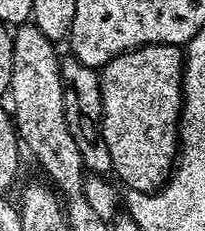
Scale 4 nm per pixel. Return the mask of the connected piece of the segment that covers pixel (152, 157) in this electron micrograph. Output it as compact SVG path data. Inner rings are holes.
M143 45L114 58L99 70L102 91L102 139L110 151L112 173L125 181L129 190L151 194L167 182L178 156L180 110L184 103L184 54L178 45Z

